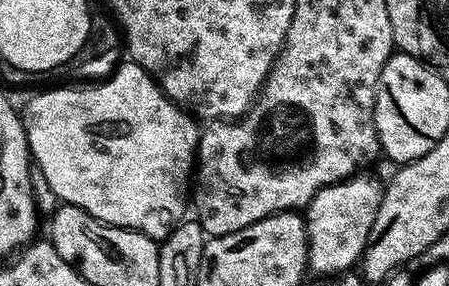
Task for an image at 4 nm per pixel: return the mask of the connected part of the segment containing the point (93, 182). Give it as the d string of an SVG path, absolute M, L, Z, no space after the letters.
M124 61L111 79L99 83L96 87L55 87L52 91L43 91L35 95L27 103L27 108L22 108L21 118L23 128L27 134L27 147L31 151L31 157L36 168L44 175L44 180L49 183L50 189L56 195L59 203L77 205L85 209L93 218L103 223L112 223L114 227L128 227L131 231L140 231L156 241L166 239L168 233L184 222L186 213L189 211L189 188L193 183L193 168L197 163L197 152L199 149L199 137L201 127L192 116L188 115L182 107L168 97L156 83L154 77L145 69L141 69L135 63Z

